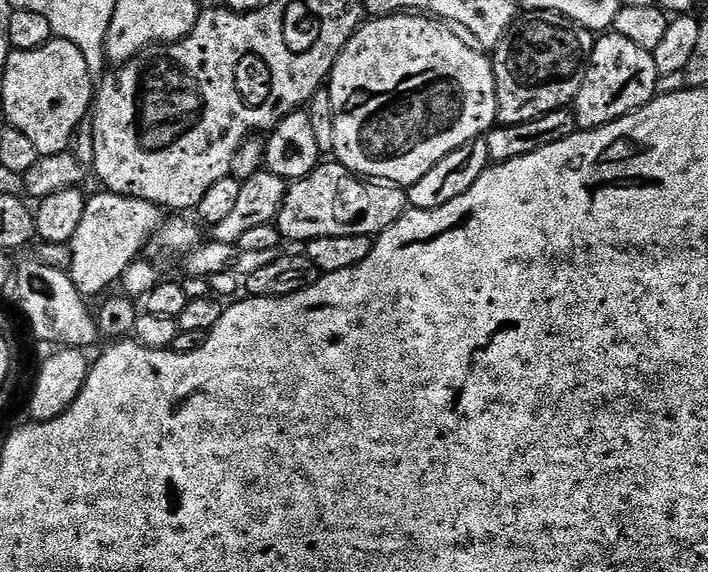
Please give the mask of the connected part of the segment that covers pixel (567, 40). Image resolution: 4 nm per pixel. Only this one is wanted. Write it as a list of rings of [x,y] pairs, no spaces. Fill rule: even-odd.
[[[525,11],[490,56],[496,79],[499,123],[525,124],[547,112],[567,109],[580,89],[580,80],[572,80],[572,75],[576,71],[577,75],[585,63],[588,39],[590,36],[585,29],[562,14]]]

